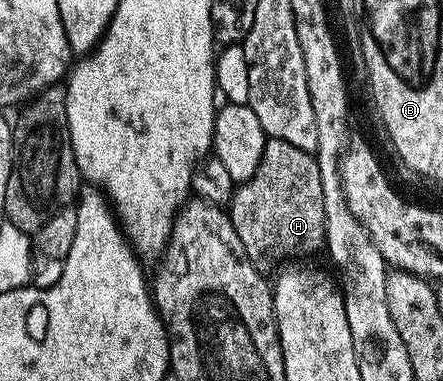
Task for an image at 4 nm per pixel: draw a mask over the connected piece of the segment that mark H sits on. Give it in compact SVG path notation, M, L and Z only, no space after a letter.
M268 138L255 175L234 188L227 212L239 243L255 263L320 250L325 243L325 215L316 156L283 139Z

